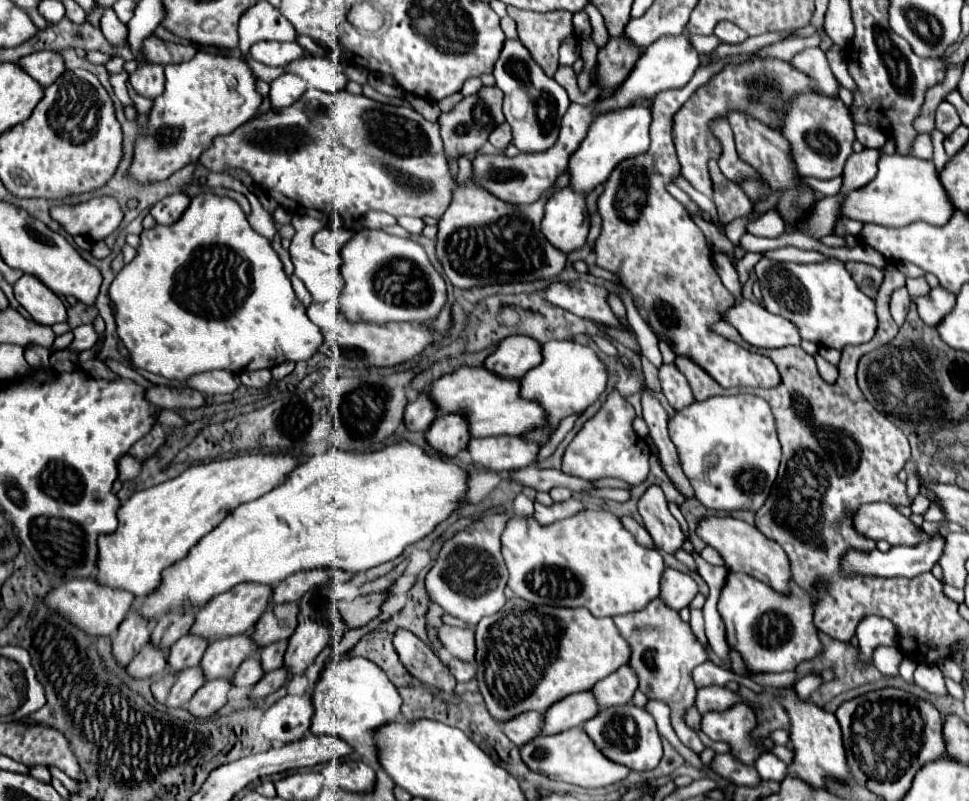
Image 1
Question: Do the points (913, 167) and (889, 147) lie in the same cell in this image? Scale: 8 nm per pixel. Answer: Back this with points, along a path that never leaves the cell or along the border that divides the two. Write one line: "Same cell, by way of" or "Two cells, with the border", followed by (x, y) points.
Two cells, with the border (841, 196), (846, 195), (852, 190), (862, 188), (862, 186), (871, 182), (879, 172), (880, 158), (884, 154), (892, 155), (897, 153)

